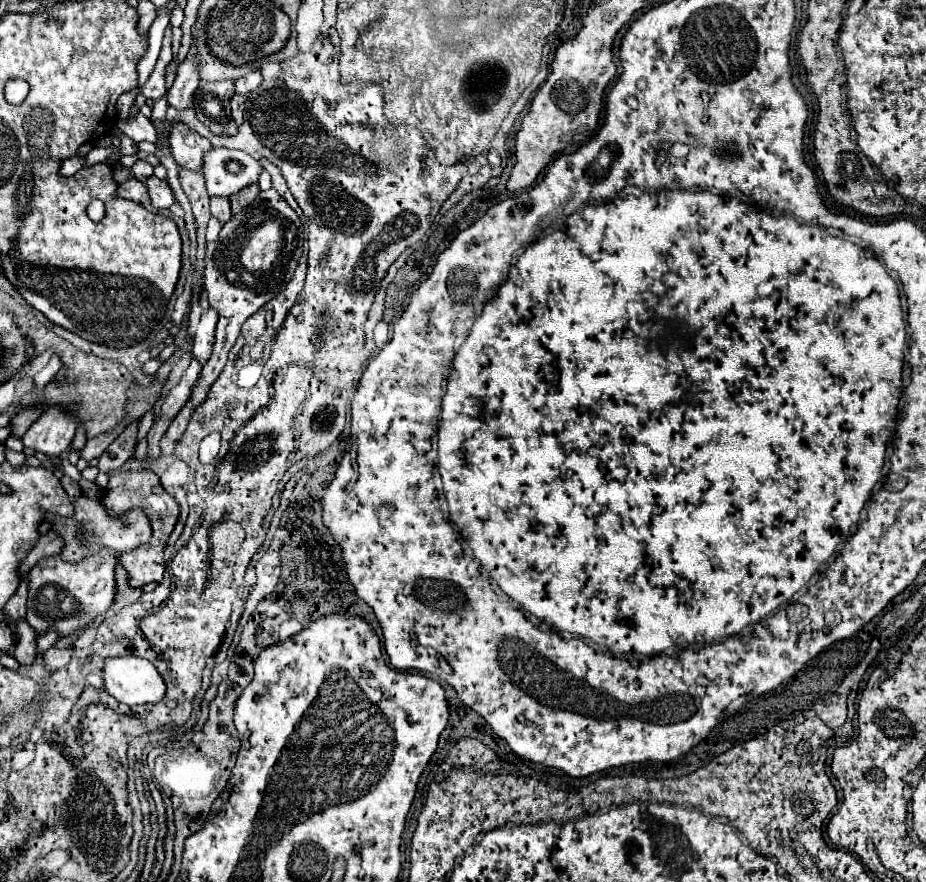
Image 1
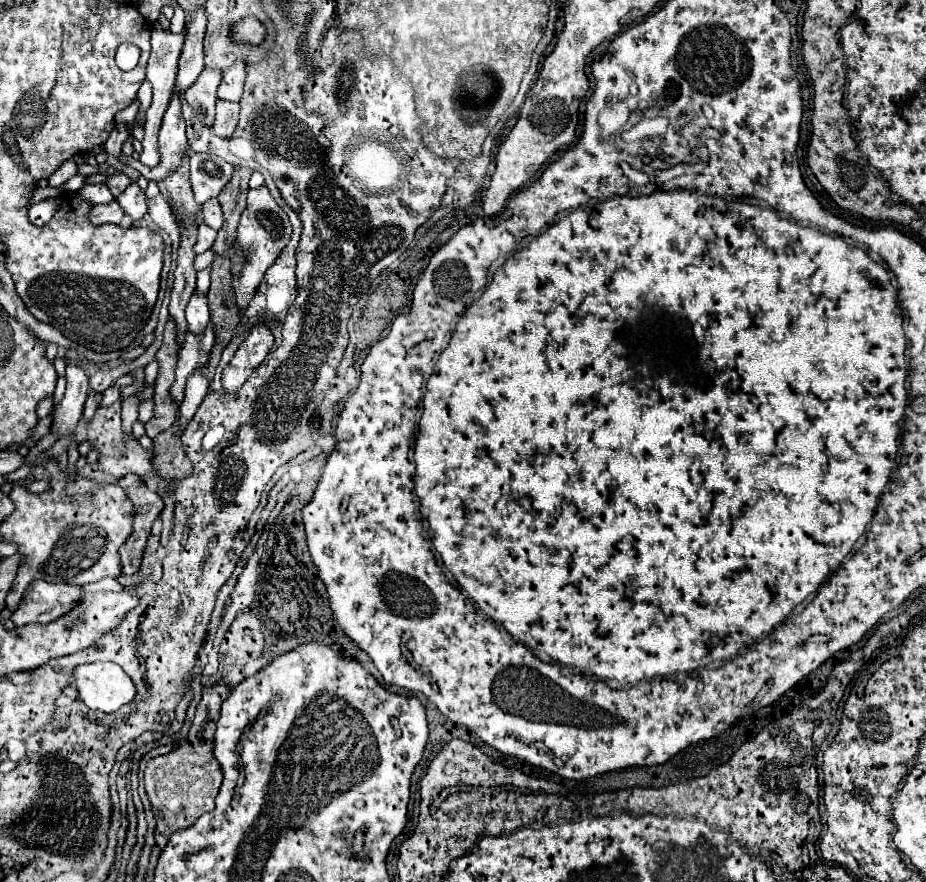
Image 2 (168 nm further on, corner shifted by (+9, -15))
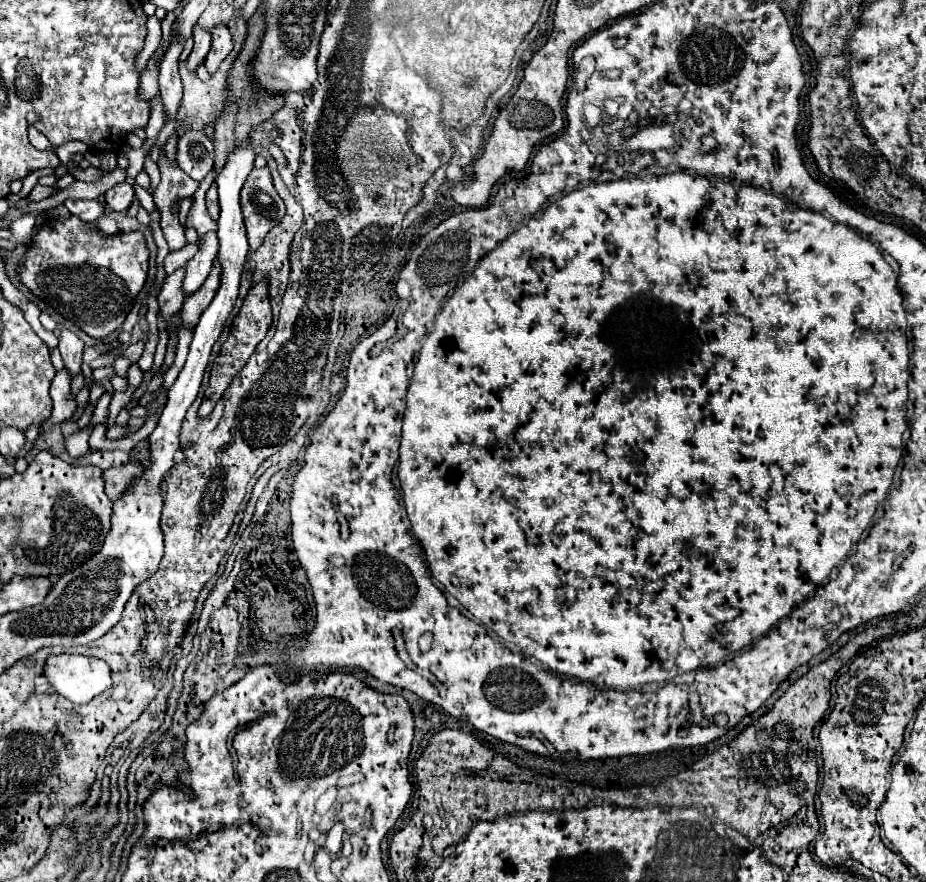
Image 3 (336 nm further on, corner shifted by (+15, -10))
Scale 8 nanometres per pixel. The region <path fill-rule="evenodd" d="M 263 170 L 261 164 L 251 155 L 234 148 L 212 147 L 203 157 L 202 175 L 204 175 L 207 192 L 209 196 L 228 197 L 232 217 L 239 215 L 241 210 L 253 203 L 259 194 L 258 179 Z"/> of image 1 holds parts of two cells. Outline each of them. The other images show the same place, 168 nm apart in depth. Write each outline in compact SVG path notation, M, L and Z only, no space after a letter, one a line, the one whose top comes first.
M212 147L203 157L202 175L209 196L230 197L258 182L261 164L238 149Z
M255 182L255 184L247 185L247 187L244 187L234 195L230 195L228 199L231 206L232 217L236 217L241 213L241 210L243 210L244 207L253 203L253 200L255 200L259 194L259 191L259 184L258 182Z

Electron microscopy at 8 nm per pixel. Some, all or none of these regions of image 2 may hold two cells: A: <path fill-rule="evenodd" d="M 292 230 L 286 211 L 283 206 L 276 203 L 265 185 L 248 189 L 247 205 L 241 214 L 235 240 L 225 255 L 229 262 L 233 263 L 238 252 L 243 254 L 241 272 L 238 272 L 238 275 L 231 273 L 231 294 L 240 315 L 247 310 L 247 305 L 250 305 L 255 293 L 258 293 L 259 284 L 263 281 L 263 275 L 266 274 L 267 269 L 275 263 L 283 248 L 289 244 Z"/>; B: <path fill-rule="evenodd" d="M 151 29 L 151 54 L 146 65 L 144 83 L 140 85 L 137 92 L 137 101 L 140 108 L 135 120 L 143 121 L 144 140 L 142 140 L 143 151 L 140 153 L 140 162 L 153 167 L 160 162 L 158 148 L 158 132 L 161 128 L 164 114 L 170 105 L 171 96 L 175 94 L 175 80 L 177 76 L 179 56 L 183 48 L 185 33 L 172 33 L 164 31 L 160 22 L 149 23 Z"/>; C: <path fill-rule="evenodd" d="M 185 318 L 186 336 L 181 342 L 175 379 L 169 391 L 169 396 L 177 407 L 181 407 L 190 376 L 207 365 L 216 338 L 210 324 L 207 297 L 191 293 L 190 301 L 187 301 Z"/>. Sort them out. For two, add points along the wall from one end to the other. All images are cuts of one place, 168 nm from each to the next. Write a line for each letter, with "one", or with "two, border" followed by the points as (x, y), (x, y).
A: one
B: two, border (144, 79), (150, 84), (152, 90), (149, 107), (144, 113), (144, 121)
C: two, border (210, 324), (199, 336), (187, 331)

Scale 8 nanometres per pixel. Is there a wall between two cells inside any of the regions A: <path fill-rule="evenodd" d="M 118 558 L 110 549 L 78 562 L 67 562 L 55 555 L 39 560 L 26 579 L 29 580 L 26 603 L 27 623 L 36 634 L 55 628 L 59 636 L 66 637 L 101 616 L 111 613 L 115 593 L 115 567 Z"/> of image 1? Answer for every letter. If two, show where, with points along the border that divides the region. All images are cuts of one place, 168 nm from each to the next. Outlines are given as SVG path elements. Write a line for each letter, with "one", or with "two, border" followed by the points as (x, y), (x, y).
A: one

